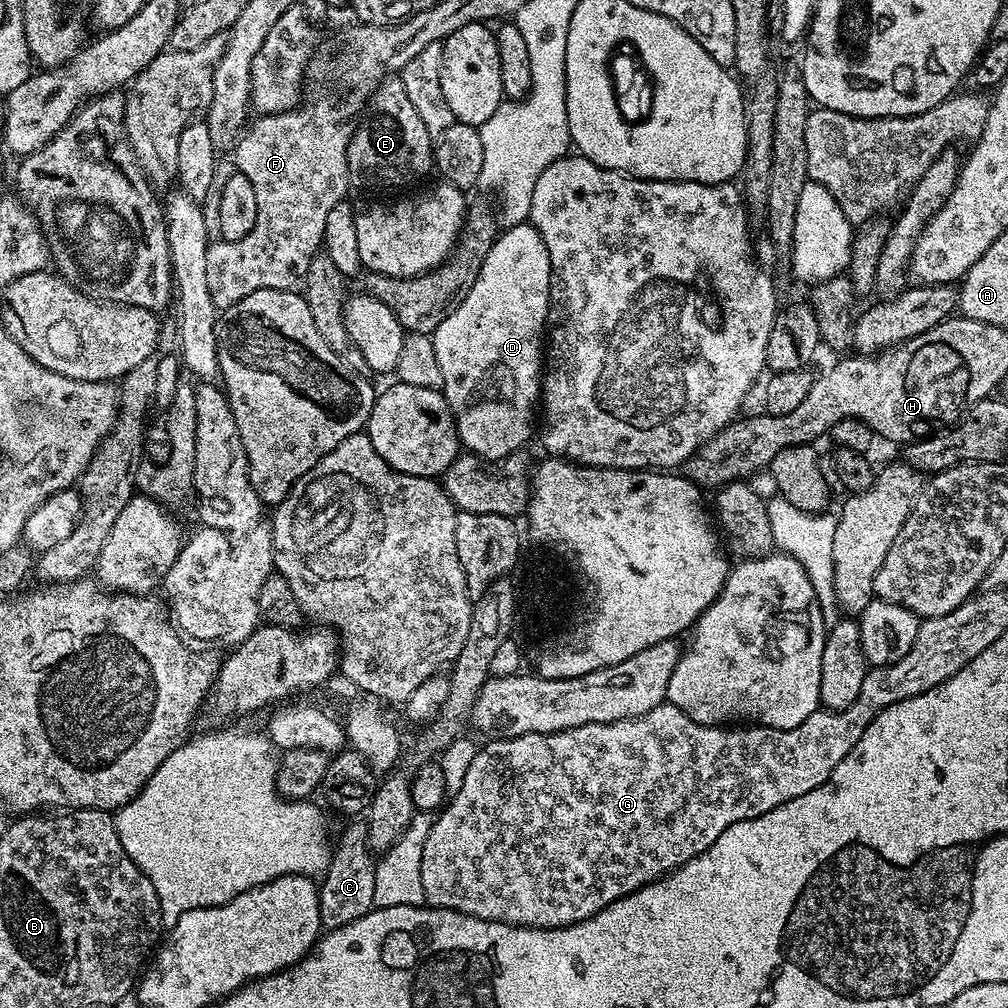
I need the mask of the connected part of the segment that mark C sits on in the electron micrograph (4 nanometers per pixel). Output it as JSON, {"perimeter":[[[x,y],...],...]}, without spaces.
{"perimeter":[[[364,822],[349,824],[352,825],[345,830],[340,845],[337,848],[335,845],[328,868],[323,872],[318,884],[320,923],[328,930],[350,926],[350,922],[358,922],[358,918],[371,912],[374,907],[375,868],[378,860],[368,846],[368,826]]]}

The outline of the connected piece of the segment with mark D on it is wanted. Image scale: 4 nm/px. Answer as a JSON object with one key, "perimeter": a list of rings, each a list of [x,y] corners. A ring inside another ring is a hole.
{"perimeter":[[[531,223],[516,224],[513,228],[504,228],[497,235],[496,240],[490,246],[490,254],[486,254],[486,262],[482,262],[482,270],[478,270],[478,279],[474,286],[470,286],[470,294],[466,294],[462,306],[454,310],[431,333],[434,342],[434,354],[438,354],[438,367],[442,370],[443,394],[452,411],[452,417],[456,419],[456,433],[460,436],[460,443],[471,455],[479,456],[482,460],[493,462],[506,458],[510,454],[521,451],[528,439],[533,439],[532,419],[537,419],[538,405],[542,400],[542,369],[546,359],[546,325],[548,322],[548,303],[550,302],[550,254],[546,254],[546,242],[542,242],[542,234],[533,228]]]}

